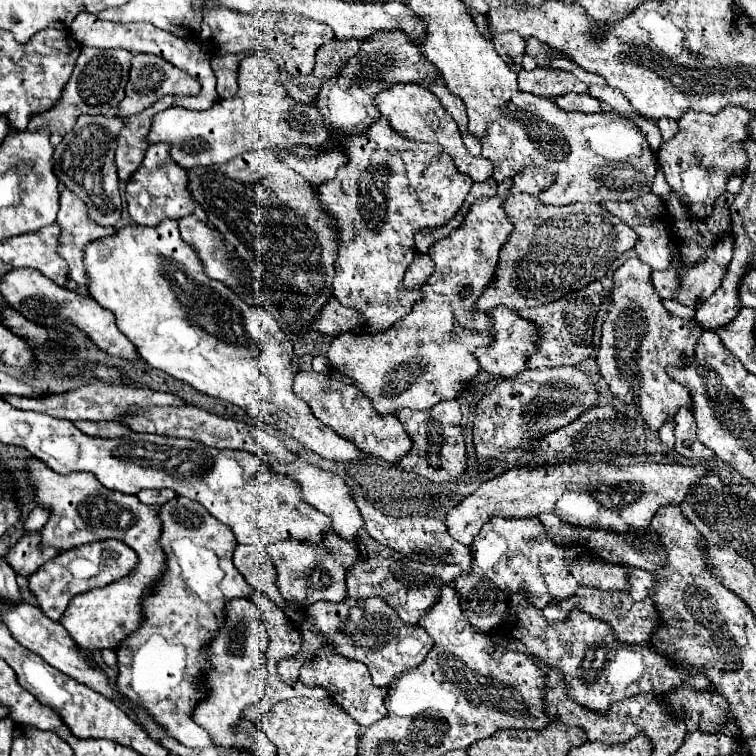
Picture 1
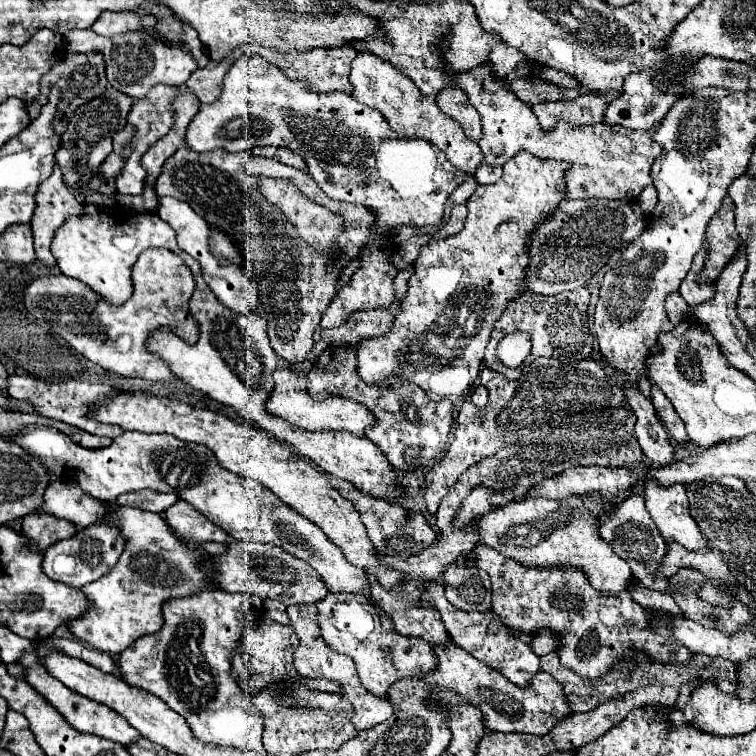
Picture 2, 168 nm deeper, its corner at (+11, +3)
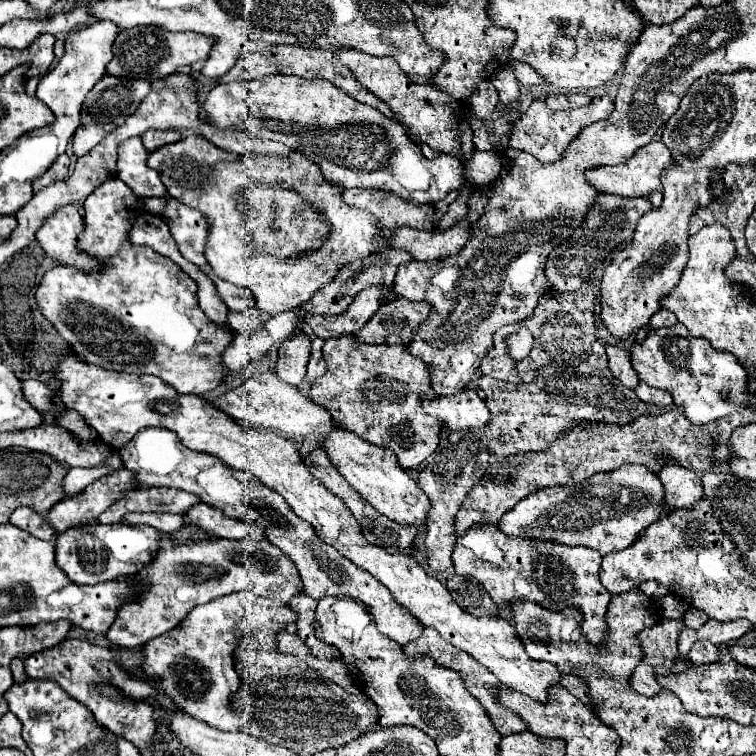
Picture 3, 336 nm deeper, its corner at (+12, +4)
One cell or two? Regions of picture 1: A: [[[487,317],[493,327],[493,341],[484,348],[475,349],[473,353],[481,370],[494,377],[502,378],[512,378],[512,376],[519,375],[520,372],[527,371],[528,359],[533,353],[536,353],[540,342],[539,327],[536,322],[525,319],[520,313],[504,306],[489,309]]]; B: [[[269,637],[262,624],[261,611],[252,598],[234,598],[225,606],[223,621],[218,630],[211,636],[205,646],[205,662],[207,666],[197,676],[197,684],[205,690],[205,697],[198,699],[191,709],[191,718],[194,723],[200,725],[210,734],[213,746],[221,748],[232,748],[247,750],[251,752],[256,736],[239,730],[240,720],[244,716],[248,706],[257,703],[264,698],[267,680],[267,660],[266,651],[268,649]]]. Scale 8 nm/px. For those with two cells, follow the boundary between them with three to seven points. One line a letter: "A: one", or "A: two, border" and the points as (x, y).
A: one
B: one

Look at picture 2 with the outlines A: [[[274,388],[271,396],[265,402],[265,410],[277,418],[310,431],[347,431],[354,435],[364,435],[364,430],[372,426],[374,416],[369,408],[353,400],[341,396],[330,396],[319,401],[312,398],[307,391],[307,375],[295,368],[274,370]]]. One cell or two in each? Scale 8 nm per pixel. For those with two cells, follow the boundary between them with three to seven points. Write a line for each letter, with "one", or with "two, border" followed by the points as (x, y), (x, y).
A: one

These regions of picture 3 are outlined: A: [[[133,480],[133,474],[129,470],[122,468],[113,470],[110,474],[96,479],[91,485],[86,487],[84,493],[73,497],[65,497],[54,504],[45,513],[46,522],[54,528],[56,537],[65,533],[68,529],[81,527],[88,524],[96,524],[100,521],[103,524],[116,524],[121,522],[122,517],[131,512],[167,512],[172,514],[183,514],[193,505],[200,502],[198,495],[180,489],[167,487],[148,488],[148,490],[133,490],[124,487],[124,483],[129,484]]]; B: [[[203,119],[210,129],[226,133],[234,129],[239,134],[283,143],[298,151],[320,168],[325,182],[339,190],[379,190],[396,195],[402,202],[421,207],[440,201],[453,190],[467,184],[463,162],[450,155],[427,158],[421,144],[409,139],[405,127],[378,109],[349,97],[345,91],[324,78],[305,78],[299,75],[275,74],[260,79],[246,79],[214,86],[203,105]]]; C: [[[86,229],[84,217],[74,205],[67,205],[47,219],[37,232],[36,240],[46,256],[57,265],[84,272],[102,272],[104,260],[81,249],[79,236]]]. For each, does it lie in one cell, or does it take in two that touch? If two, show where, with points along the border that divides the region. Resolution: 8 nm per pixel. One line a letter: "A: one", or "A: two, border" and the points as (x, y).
A: two, border (127, 489), (121, 497), (117, 498), (98, 517), (99, 520)
B: one
C: one

